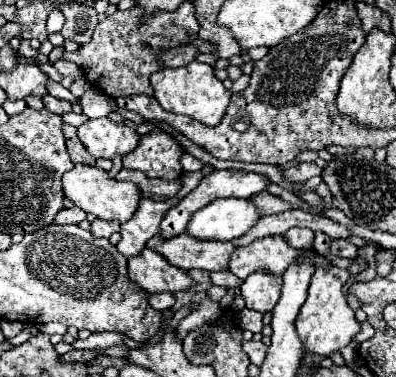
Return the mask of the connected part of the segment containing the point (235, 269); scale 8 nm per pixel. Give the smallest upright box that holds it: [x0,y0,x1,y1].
[230,235,332,279]

